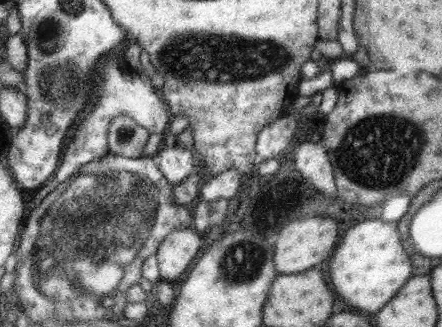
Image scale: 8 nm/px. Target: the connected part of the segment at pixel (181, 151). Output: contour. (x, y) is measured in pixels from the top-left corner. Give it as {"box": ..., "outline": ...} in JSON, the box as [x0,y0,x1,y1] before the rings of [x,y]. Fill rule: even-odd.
{"box":[156,143,199,185],"outline":[[[176,143],[157,152],[156,160],[165,178],[173,185],[187,179],[199,161],[195,151]]]}

